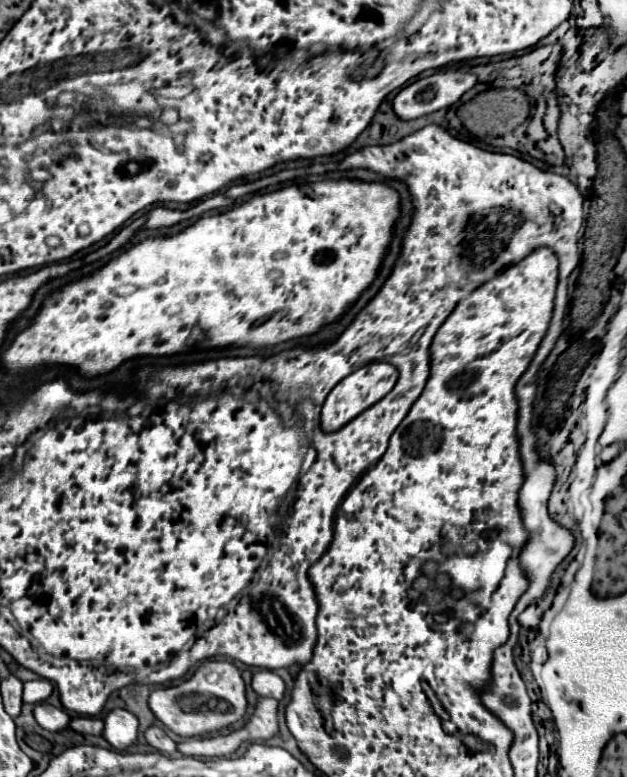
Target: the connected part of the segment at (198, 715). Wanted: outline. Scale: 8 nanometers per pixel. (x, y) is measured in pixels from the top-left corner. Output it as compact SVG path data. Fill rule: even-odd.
M205 661L197 671L179 685L157 689L149 695L149 707L155 717L181 737L195 737L219 731L245 715L245 683L239 669L229 661Z

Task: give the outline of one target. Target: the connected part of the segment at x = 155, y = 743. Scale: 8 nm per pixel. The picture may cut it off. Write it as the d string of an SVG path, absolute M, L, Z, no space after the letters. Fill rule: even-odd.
M149 727L147 731L145 731L145 739L147 739L147 743L153 747L153 749L157 749L157 751L161 751L161 753L165 753L165 755L175 755L177 753L177 745L175 745L175 741L161 729L161 727Z

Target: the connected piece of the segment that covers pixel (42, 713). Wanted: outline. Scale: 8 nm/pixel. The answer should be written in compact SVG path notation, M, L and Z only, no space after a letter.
M39 703L39 705L35 705L35 719L47 731L61 731L63 727L69 725L71 715L49 703Z

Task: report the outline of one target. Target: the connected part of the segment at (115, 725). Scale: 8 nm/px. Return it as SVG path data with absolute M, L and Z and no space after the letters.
M113 709L105 717L103 737L115 749L127 749L137 739L137 717L127 709Z

